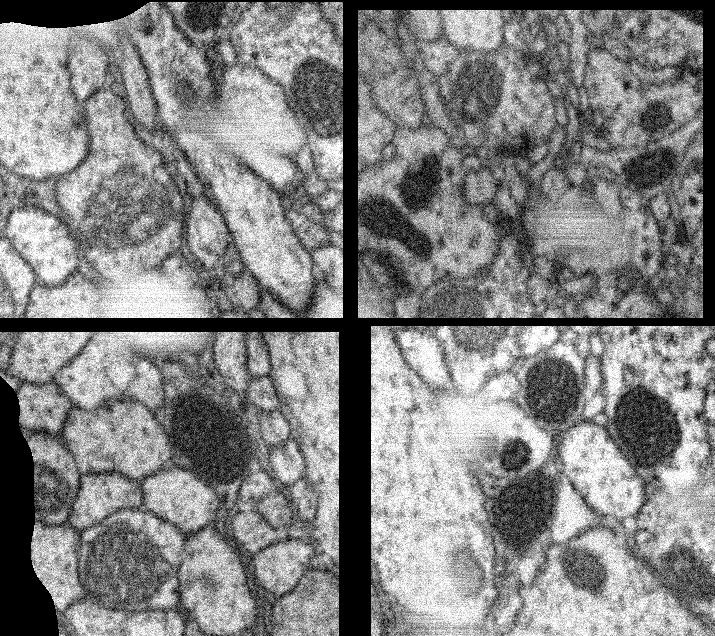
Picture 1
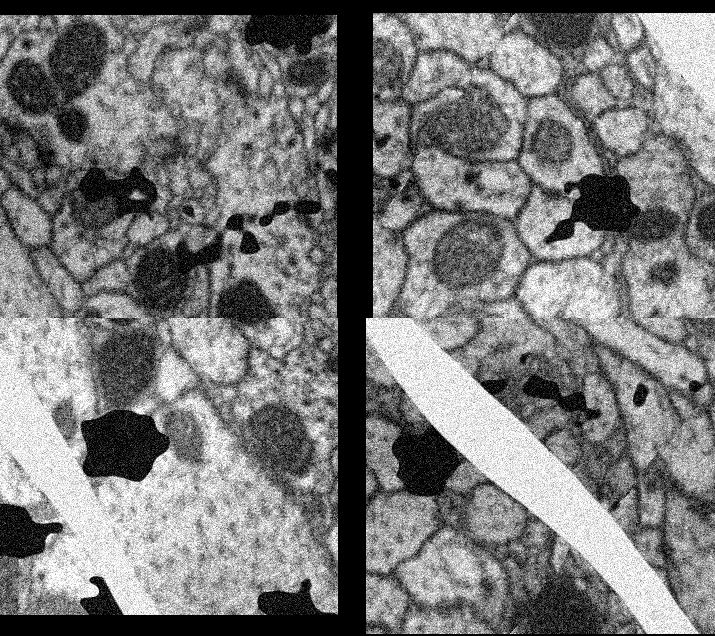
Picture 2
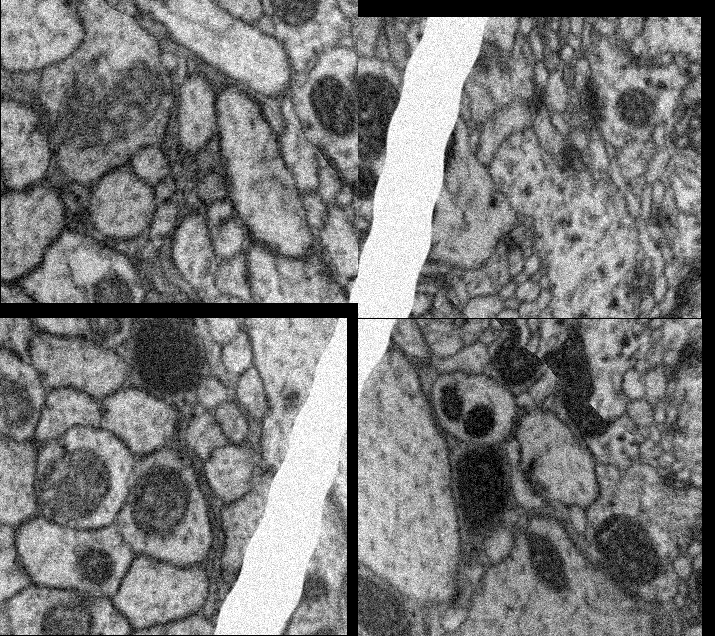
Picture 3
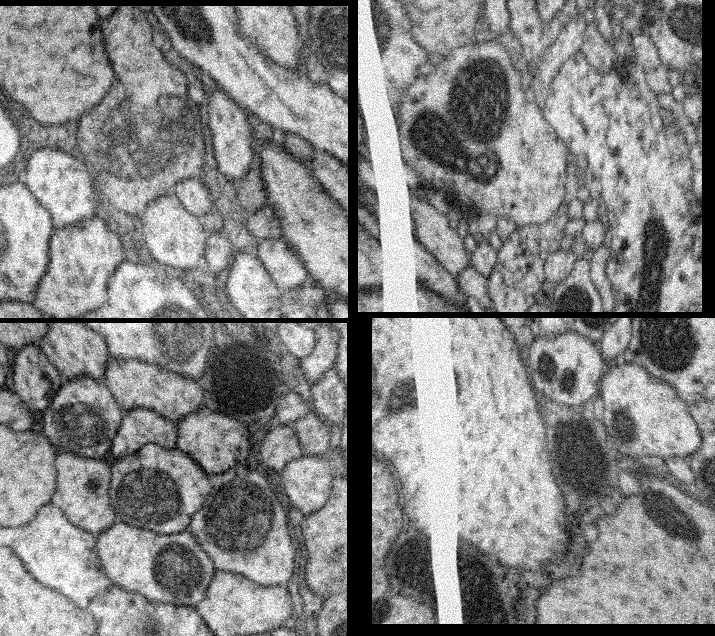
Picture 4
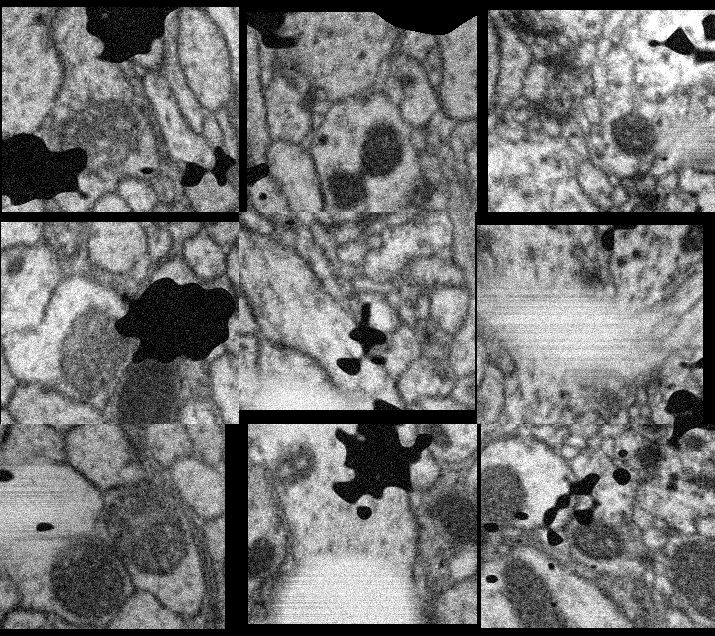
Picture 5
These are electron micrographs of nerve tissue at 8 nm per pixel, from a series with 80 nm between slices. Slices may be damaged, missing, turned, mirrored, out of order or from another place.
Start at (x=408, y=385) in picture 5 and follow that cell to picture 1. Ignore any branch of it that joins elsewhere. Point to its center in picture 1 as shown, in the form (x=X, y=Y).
(x=505, y=387)

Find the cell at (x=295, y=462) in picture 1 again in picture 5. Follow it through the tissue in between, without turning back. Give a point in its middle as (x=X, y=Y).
(x=238, y=337)

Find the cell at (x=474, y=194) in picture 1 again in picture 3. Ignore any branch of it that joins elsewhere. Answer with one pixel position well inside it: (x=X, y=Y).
(x=517, y=116)

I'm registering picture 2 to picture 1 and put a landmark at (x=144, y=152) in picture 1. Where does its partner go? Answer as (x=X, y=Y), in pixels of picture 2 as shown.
(x=532, y=336)

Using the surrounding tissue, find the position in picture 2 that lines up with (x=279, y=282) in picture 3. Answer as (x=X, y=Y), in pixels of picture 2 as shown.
(x=700, y=547)

